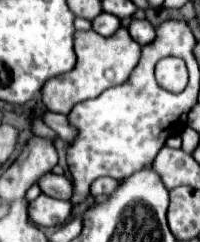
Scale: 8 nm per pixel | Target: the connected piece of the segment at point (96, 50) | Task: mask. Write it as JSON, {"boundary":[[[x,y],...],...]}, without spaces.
{"boundary":[[[128,20],[123,21],[118,33],[112,37],[102,37],[98,33],[92,33],[92,31],[78,31],[76,33],[76,45],[74,45],[76,57],[78,57],[76,67],[68,75],[60,75],[56,79],[50,79],[50,83],[44,85],[42,101],[50,111],[68,115],[76,103],[98,97],[108,87],[124,85],[130,79],[134,67],[140,61],[142,47],[128,35],[127,23]]]}

